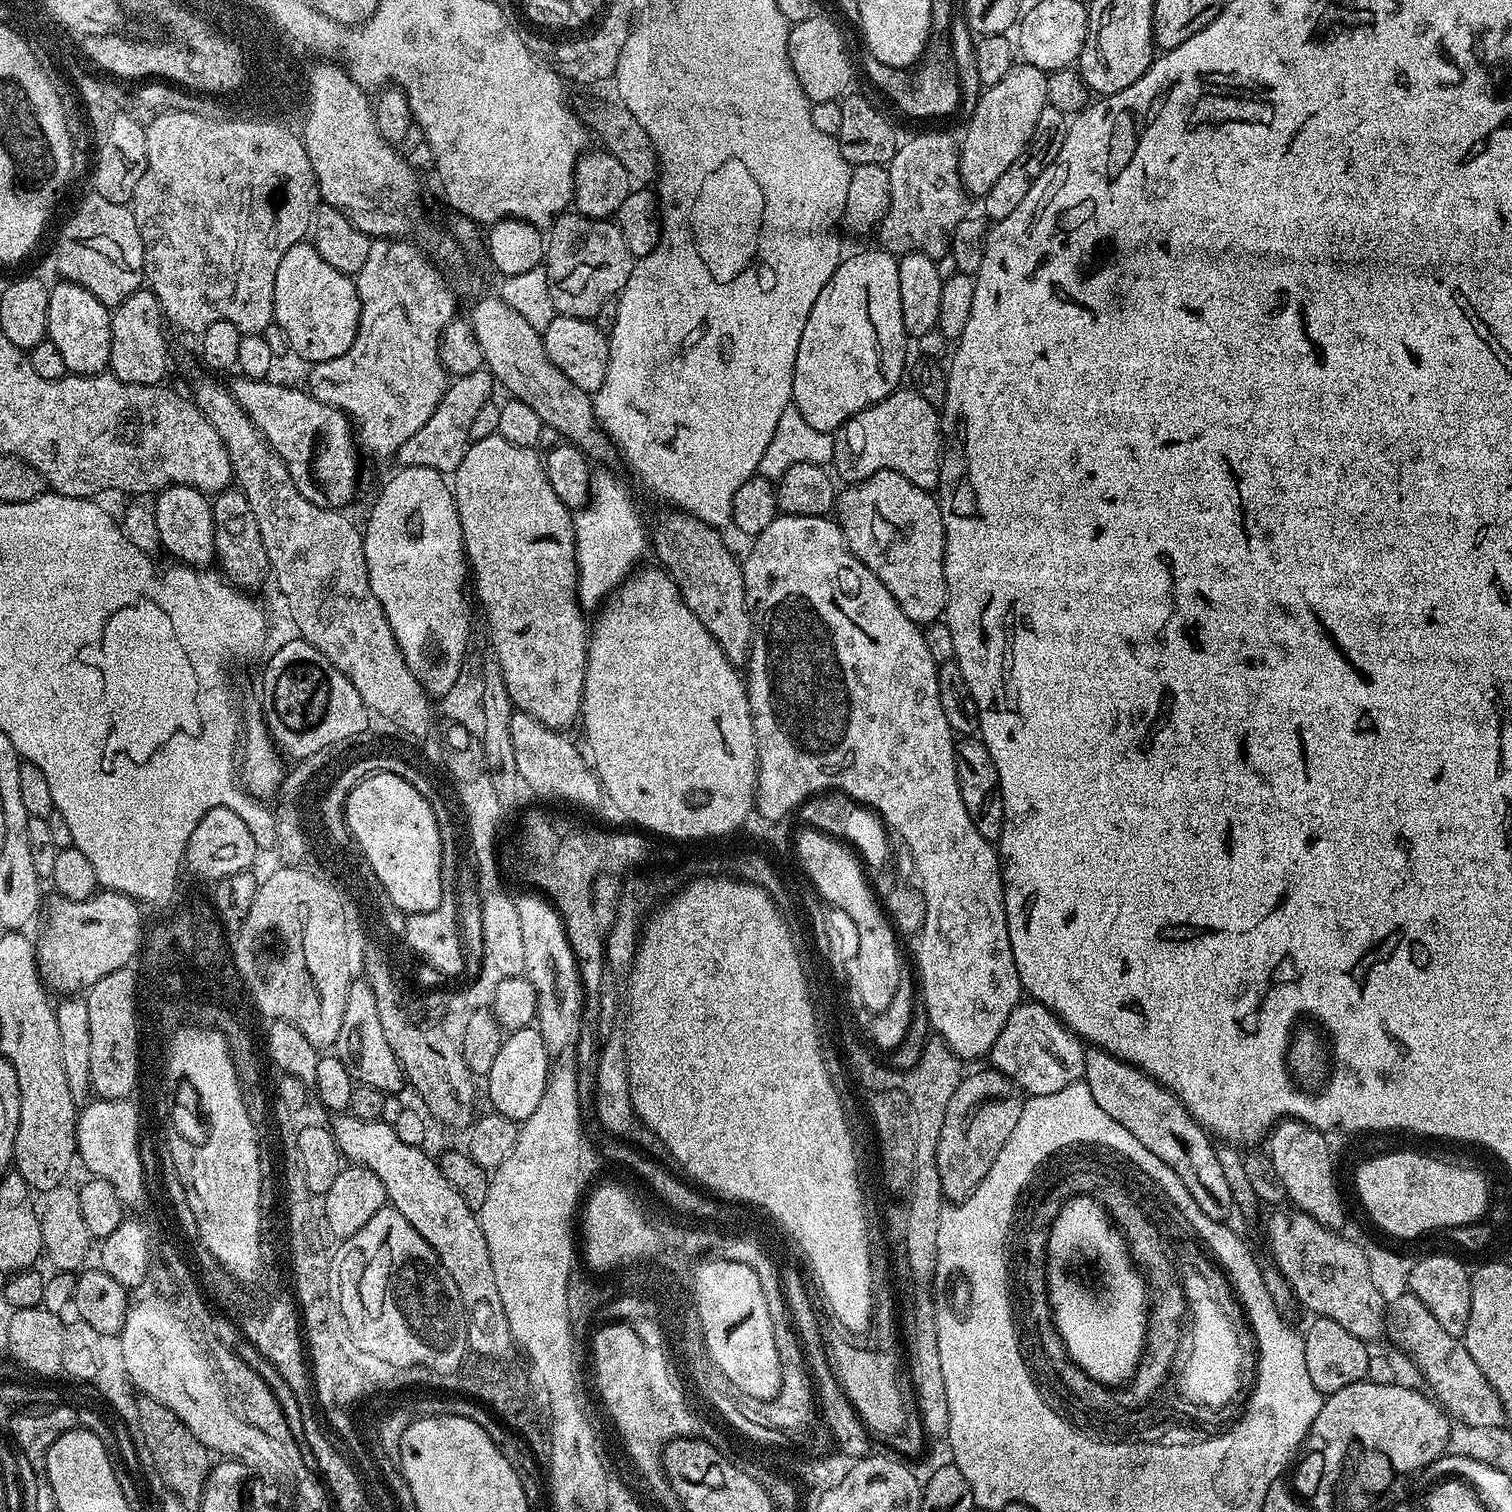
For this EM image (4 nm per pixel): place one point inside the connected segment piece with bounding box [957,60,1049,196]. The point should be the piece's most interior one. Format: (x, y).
(1003, 120)

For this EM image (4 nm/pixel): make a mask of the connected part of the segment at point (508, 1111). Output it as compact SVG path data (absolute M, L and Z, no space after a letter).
M536 1026L509 1031L498 1050L498 1058L494 1058L494 1066L490 1066L486 1077L491 1111L517 1122L530 1118L530 1114L534 1114L534 1109L538 1107L538 1102L542 1102L549 1069L550 1055Z

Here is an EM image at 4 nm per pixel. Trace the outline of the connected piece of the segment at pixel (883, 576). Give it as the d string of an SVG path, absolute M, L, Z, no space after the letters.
M878 470L878 474L870 474L870 478L853 483L851 486L845 488L848 489L845 492L843 489L839 493L834 509L834 516L842 530L844 540L848 543L849 552L853 552L876 575L878 582L882 582L882 586L886 586L886 590L890 590L894 602L898 602L898 606L902 610L902 614L906 614L906 618L910 618L917 626L927 626L937 623L943 617L944 607L948 604L948 583L946 582L946 574L944 573L944 527L942 526L939 499L929 489L914 486L914 482L902 478L902 474L898 474L894 470Z

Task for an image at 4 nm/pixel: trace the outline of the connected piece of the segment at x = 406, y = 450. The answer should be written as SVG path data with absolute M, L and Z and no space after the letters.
M487 370L455 377L444 392L442 402L438 402L434 414L430 414L426 426L422 426L414 438L406 438L406 442L402 442L394 457L395 463L406 468L429 468L445 474L455 473L470 443L470 421L478 415L478 410L482 410L484 404L493 399L492 388L492 373Z

